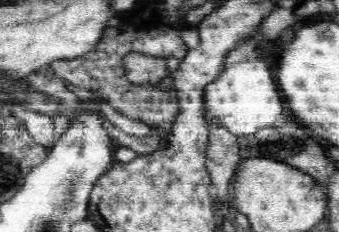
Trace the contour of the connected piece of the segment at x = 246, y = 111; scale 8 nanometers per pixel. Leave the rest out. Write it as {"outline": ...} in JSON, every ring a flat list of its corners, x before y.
{"outline":[[242,61,227,64,224,71,211,84,205,87,204,111,211,131,223,125,234,135,234,138,254,136,258,129,273,127,282,121,282,95,276,81,272,79,272,71,268,61]]}

